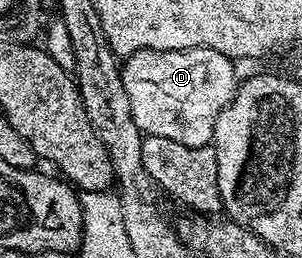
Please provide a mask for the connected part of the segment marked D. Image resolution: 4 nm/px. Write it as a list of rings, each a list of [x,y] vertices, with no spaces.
[[[143,49],[123,62],[120,70],[122,87],[126,87],[126,99],[130,99],[130,115],[141,134],[162,139],[174,139],[174,143],[186,143],[186,147],[202,147],[212,144],[214,123],[221,111],[231,103],[238,88],[238,76],[233,58],[213,49],[175,49],[154,51]]]

